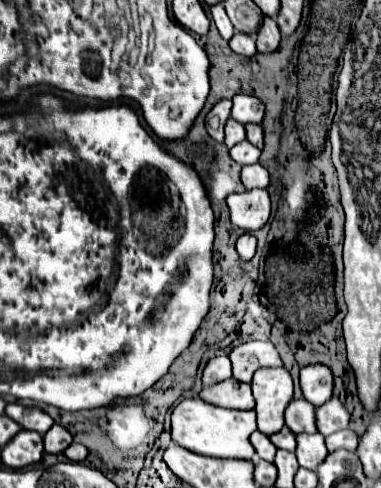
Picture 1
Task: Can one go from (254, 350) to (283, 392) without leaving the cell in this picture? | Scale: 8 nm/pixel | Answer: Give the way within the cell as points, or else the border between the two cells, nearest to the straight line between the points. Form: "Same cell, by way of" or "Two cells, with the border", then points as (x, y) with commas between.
Two cells, with the border (251, 384), (251, 381), (253, 380), (253, 375), (255, 374), (255, 371), (257, 371), (257, 369), (277, 368), (283, 366)

